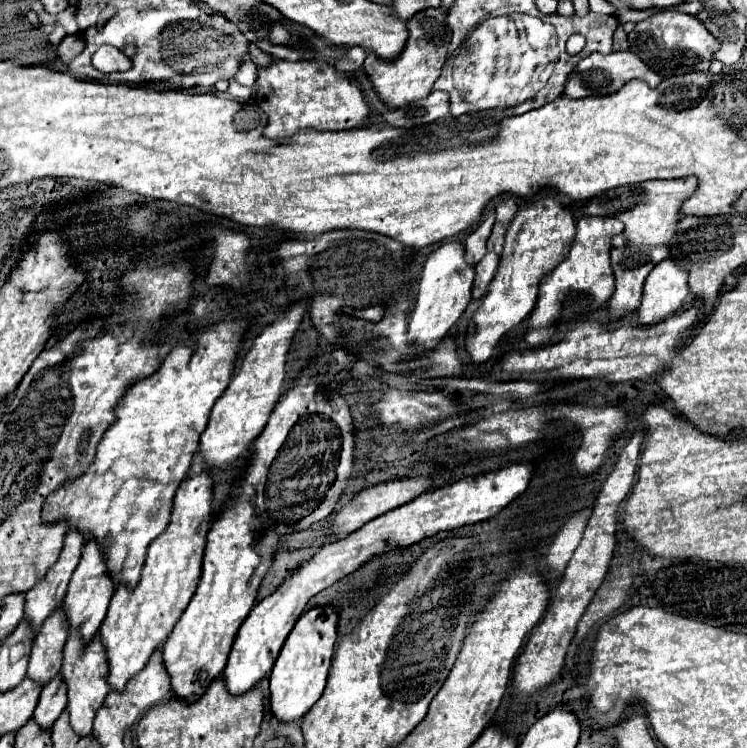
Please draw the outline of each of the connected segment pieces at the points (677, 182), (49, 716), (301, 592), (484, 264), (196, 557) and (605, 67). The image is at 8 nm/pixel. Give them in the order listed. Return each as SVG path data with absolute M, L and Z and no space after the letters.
M669 179L669 181L645 181L631 187L615 187L607 193L595 195L587 201L585 213L599 217L615 217L625 223L623 247L639 247L639 245L665 245L679 221L681 203L693 195L697 189L697 179Z
M57 675L43 687L33 717L43 729L51 729L55 719L63 713L65 705L67 705L67 687L63 685L63 677Z
M513 463L493 473L465 477L437 491L423 493L417 499L405 503L403 507L397 507L389 513L371 519L345 539L323 545L315 555L311 555L297 569L293 569L273 595L265 597L251 609L251 613L247 615L245 623L241 625L235 637L227 667L223 671L223 681L227 689L233 695L241 695L251 687L255 687L255 683L261 681L267 675L267 671L273 669L273 663L277 661L287 635L291 633L295 621L299 619L311 597L331 587L339 579L355 573L373 557L381 557L383 553L389 553L393 549L411 547L441 531L453 531L463 525L473 525L491 519L501 509L505 509L513 499L517 499L527 491L533 471L535 471L533 463Z
M487 253L477 265L475 265L475 281L473 281L473 299L481 299L487 291L495 271L499 265L499 257L495 253Z
M195 461L175 495L169 527L149 545L137 587L131 589L117 585L107 617L99 629L99 637L109 659L107 683L113 689L123 691L125 683L145 667L151 653L169 637L177 619L183 615L191 597L195 595L203 567L205 537L213 517L211 503L213 477L209 475L209 467L203 465L203 461Z
M617 51L617 53L591 53L589 57L581 59L577 63L577 67L573 69L573 73L567 77L565 83L565 91L563 95L579 99L579 97L589 97L589 95L609 95L615 93L621 85L625 85L631 79L641 79L645 81L649 87L657 87L661 83L661 75L657 75L655 71L651 71L635 53L631 51Z

